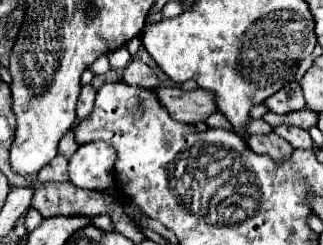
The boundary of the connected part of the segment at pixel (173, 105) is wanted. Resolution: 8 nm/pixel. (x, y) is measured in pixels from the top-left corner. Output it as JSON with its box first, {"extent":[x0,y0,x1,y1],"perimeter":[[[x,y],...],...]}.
{"extent":[158,88,218,122],"perimeter":[[[158,88],[160,102],[168,108],[170,116],[178,122],[206,122],[214,112],[218,112],[216,98],[210,90],[182,90],[182,88]]]}

